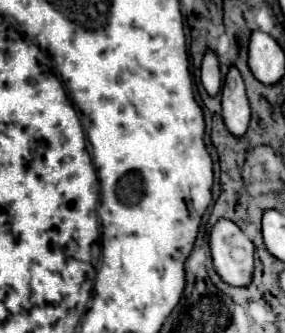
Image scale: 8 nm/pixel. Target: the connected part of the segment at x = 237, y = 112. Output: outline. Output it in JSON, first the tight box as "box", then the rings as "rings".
{"box":[221,67,251,137],"rings":[[[231,67],[225,77],[221,103],[223,103],[223,119],[225,119],[227,129],[235,137],[241,137],[247,131],[251,109],[249,109],[245,83],[243,83],[243,77],[237,67]]]}

